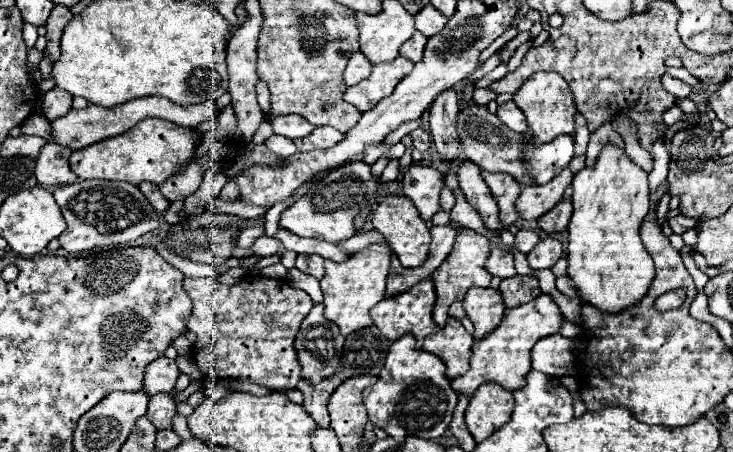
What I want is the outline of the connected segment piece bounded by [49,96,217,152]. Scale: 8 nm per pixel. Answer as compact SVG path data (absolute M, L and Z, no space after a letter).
M159 96L129 100L129 102L117 104L113 108L103 108L103 106L89 104L83 110L71 110L67 116L61 116L61 118L51 120L49 122L51 124L51 134L49 136L59 146L65 146L65 148L77 152L77 150L87 148L87 146L91 146L95 142L101 142L105 138L111 138L111 136L117 136L117 134L127 132L129 128L133 128L139 120L143 120L147 116L163 118L163 120L169 120L173 124L187 126L187 128L197 128L199 122L205 122L205 120L217 116L217 104L213 100L209 100L205 104L195 104L195 106L189 106L189 108L181 108L181 106L177 106L177 104L173 104L173 102L165 100L165 98L159 98Z

